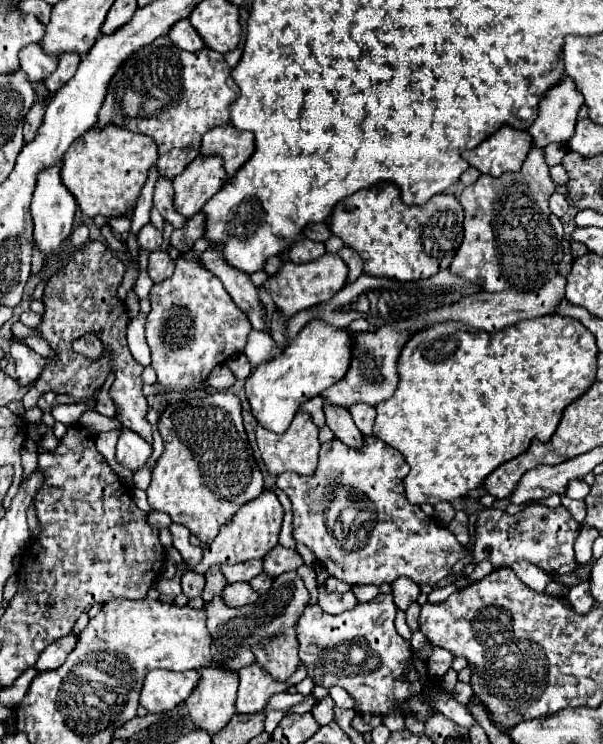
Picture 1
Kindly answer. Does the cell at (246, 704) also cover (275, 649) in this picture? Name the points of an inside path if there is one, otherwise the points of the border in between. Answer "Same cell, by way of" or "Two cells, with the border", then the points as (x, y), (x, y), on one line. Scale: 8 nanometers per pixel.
Two cells, with the border (256, 662), (273, 679), (276, 679), (281, 683), (286, 683)

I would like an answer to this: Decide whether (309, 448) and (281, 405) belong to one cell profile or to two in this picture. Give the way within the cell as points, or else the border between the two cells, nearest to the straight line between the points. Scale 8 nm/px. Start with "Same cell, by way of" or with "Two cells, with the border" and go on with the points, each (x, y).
Two cells, with the border (258, 424), (273, 433), (285, 433), (291, 426), (295, 413), (299, 410)

